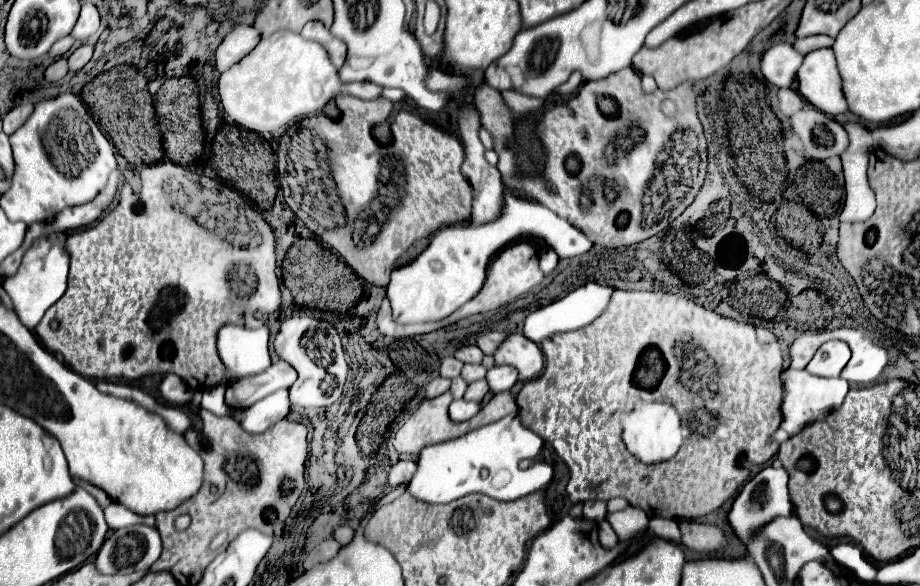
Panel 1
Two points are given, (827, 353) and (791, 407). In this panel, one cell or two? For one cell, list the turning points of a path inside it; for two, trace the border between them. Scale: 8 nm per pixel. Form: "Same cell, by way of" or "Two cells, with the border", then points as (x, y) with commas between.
Two cells, with the border (806, 369), (808, 372), (810, 372), (810, 374), (815, 374), (816, 376), (821, 377), (841, 376)

